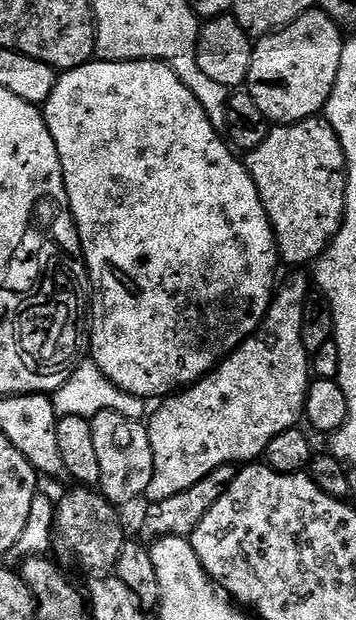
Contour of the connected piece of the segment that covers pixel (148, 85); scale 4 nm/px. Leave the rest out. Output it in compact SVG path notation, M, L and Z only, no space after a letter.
M92 59L87 65L67 69L59 76L52 95L45 103L44 112L48 123L48 131L52 131L52 139L56 143L56 151L60 155L60 167L62 168L62 178L66 188L64 200L70 205L70 214L74 216L74 226L78 229L78 238L82 244L82 255L86 258L88 285L92 290L92 316L88 321L88 353L94 365L100 367L100 371L104 371L104 375L109 381L116 383L116 387L120 387L125 393L130 393L139 399L145 399L145 397L162 399L183 387L193 385L195 381L202 380L207 373L214 372L223 357L233 353L246 338L251 337L258 330L258 326L262 324L262 320L266 317L266 312L276 292L274 272L277 271L278 265L280 266L278 243L274 239L274 229L264 211L264 203L256 191L256 183L252 179L252 175L246 170L245 164L239 158L238 161L234 158L236 156L235 150L223 140L219 130L212 127L212 123L206 114L206 108L196 99L196 95L192 95L192 91L188 91L186 84L179 79L178 72L166 64L165 61L104 61Z

